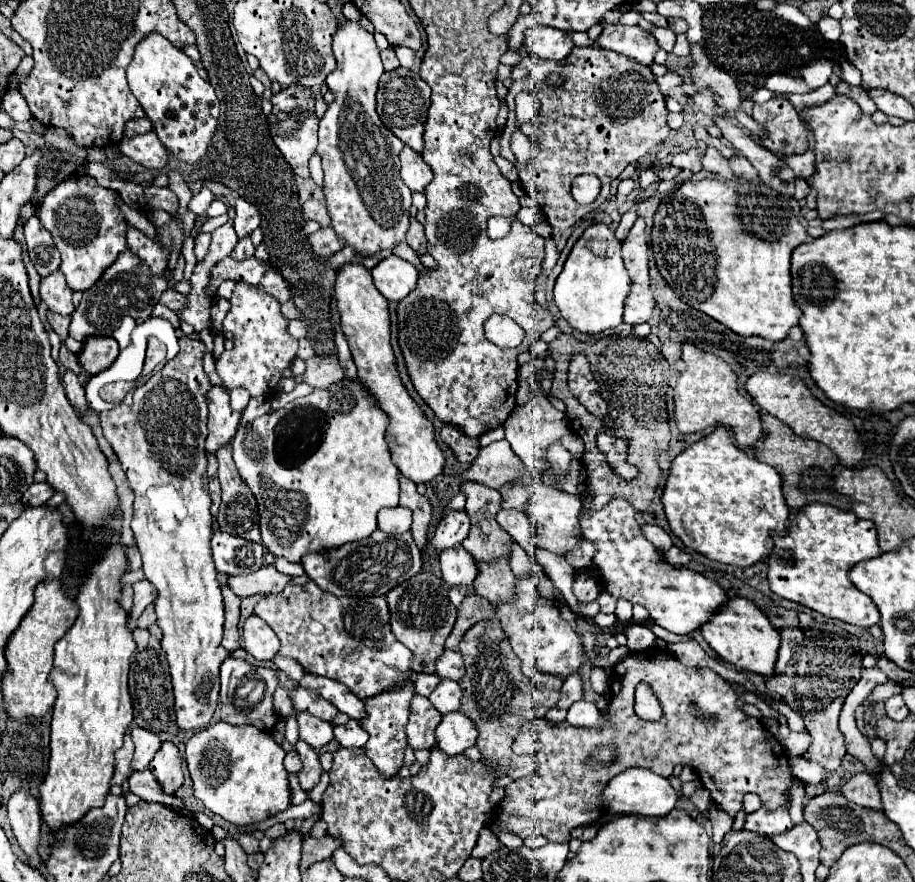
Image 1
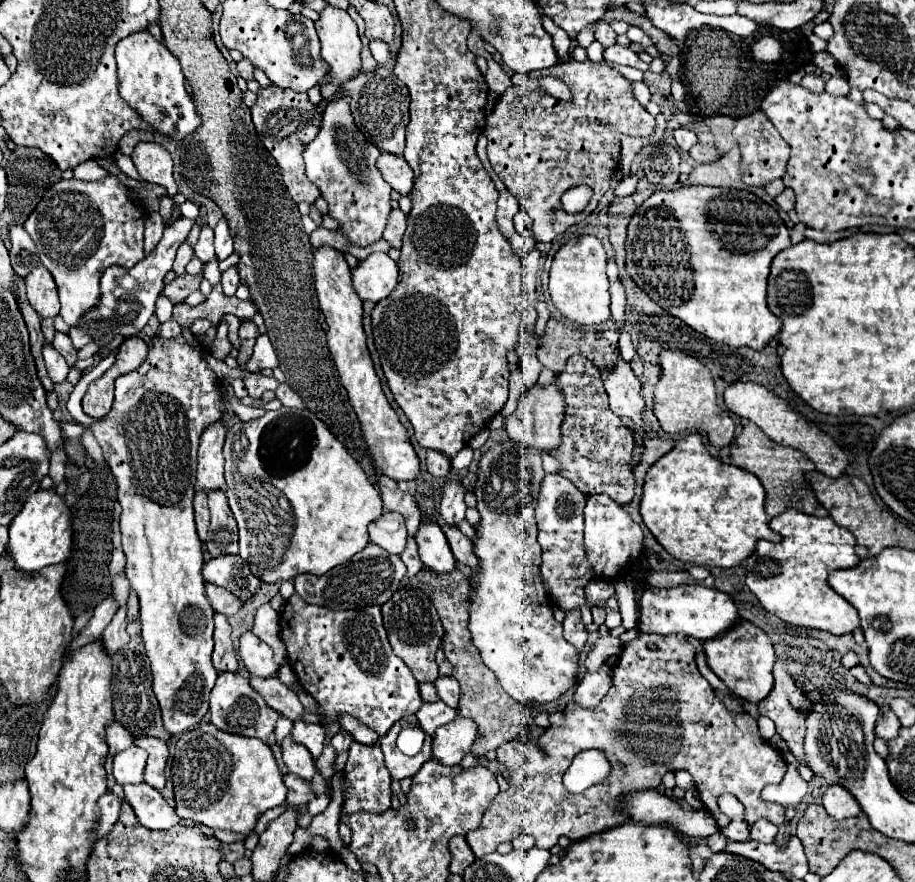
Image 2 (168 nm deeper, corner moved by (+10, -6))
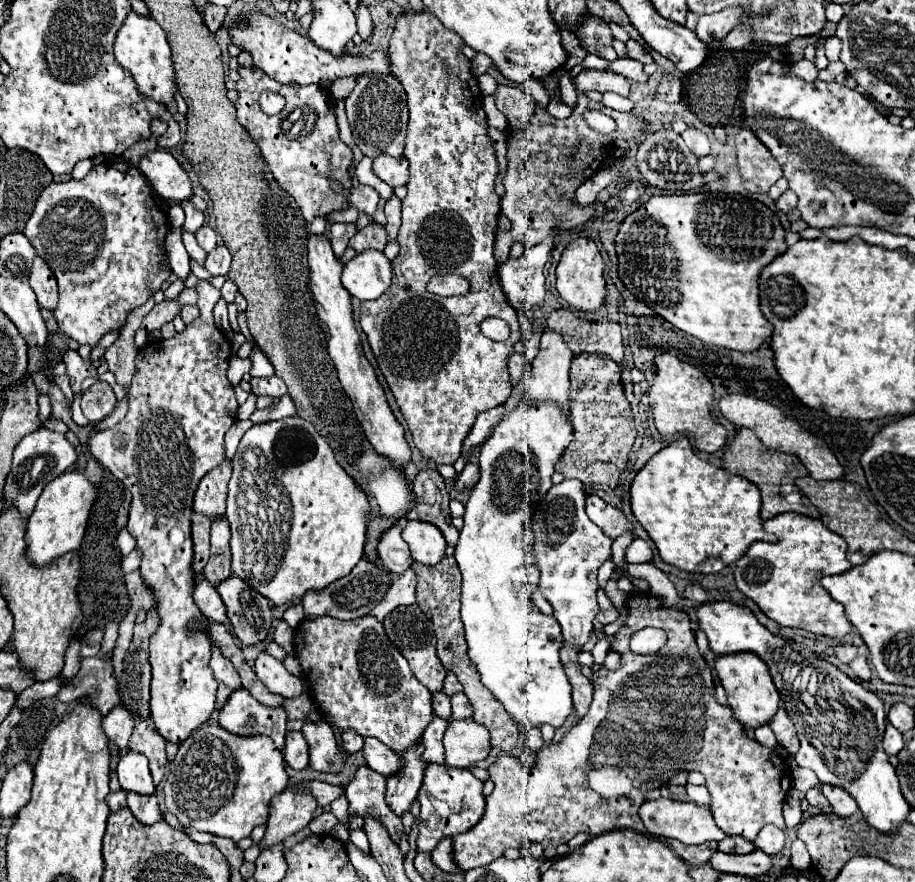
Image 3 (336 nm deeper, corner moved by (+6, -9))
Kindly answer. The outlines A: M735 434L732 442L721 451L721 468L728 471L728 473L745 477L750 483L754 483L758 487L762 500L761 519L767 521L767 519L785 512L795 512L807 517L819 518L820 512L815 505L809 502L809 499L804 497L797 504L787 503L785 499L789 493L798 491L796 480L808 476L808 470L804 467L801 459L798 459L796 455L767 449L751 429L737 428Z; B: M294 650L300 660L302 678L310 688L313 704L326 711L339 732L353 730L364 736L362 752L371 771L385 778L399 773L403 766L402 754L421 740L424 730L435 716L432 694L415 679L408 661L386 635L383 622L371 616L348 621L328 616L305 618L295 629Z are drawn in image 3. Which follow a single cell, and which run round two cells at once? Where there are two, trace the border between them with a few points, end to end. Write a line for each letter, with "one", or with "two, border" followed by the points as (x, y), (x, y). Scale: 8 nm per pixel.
A: one
B: two, border (365, 738), (368, 736), (377, 738), (401, 755)

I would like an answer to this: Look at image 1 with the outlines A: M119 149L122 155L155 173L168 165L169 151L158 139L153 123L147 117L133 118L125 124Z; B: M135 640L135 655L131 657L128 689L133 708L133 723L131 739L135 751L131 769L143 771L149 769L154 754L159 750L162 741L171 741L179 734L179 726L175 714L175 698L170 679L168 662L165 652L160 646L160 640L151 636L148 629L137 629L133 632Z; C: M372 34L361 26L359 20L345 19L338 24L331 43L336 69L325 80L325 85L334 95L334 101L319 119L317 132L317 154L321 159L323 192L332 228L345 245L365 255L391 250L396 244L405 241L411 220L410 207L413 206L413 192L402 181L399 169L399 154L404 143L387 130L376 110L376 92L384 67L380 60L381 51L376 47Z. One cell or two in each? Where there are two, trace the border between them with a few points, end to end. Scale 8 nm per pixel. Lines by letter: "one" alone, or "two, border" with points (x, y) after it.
A: two, border (152, 131), (139, 133), (132, 137), (123, 137)
B: two, border (132, 726), (149, 729), (161, 741)
C: one

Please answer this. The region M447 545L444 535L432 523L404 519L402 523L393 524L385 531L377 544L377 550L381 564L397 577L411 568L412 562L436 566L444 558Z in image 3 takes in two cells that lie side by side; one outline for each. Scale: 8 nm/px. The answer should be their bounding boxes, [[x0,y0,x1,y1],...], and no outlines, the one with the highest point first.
[[402,521,447,566],[377,523,413,577]]

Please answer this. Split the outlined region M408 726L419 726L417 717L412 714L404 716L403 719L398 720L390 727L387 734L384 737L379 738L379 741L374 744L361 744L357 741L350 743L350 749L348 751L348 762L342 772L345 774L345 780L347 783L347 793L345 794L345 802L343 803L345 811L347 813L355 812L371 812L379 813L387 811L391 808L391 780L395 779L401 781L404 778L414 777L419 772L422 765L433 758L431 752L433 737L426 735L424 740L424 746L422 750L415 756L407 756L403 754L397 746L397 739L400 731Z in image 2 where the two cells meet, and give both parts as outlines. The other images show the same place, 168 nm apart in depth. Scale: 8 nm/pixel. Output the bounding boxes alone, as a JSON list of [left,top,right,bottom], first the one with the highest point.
[[379,714,433,781],[342,741,391,813]]

